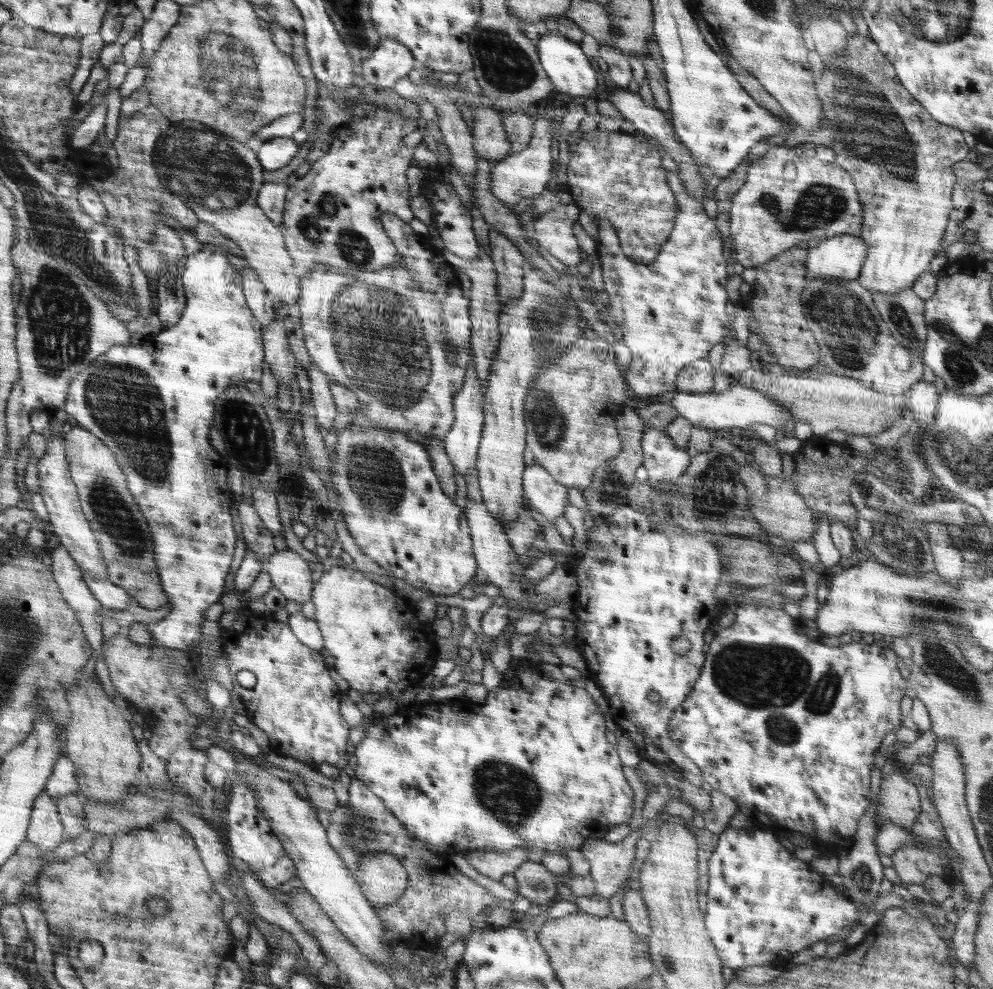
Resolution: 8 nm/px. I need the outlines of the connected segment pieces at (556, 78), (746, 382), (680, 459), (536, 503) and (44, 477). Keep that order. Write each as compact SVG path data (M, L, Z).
M542 33L536 47L540 64L556 91L577 101L591 97L597 87L596 71L590 65L589 58L580 44L556 33Z
M750 368L735 375L728 375L728 377L731 385L753 387L770 398L776 398L777 402L791 412L791 416L796 421L807 422L813 434L822 437L830 430L842 430L847 434L866 435L873 438L873 435L875 437L901 422L904 406L908 404L908 392L902 396L882 394L853 378L844 378L836 374L814 380L806 376L790 376L787 372L784 376L776 377L772 373L764 374L764 372Z
M647 427L643 432L642 449L643 467L647 470L651 485L662 485L665 493L670 493L672 486L691 464L690 456L676 448L676 442L663 430Z
M534 463L524 470L524 494L529 504L549 520L564 516L569 501L566 489L542 465Z
M64 434L52 435L47 442L46 452L38 459L37 471L39 478L39 493L44 499L49 521L53 526L52 535L60 540L60 544L76 561L76 564L92 575L92 578L107 577L106 560L99 549L99 541L95 531L91 529L86 515L83 513L82 503L79 501L78 487L71 477L71 468L65 457Z

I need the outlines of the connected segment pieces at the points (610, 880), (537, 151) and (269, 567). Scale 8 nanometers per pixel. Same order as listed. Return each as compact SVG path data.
M641 828L620 842L589 838L579 851L590 864L590 876L596 885L596 896L610 898L625 888L630 880L632 863L635 862L636 841L642 838Z
M538 118L534 124L534 134L528 146L520 152L512 152L503 160L492 161L490 164L489 187L492 194L508 208L515 208L522 198L532 199L542 194L546 187L553 185L552 181L552 150L550 138L550 120Z
M286 549L274 551L271 557L262 562L263 571L270 575L273 587L278 589L287 601L304 604L310 600L312 592L312 572L303 555Z

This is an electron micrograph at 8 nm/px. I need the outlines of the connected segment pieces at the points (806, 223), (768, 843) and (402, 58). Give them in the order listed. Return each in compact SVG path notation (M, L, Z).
M779 142L771 143L763 157L750 160L746 183L732 199L730 218L734 261L744 268L763 265L800 242L826 241L841 235L859 237L863 232L863 206L848 172L835 163L797 155Z
M730 826L718 835L717 847L710 855L706 921L708 934L715 942L728 973L746 966L785 967L796 952L838 934L844 926L858 922L858 908L854 900L850 902L848 897L839 893L828 876L810 872L810 864L794 858L785 847L780 846L772 833L762 832L760 827L760 840L756 840Z
M384 37L372 56L361 64L357 75L360 74L368 84L383 91L408 77L415 68L415 61L412 51L404 43Z

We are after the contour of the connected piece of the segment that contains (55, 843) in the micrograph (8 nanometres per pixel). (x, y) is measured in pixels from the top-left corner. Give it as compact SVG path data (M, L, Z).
M48 793L39 794L31 814L28 840L42 850L53 851L66 840L64 832L66 828L63 826L58 804Z

